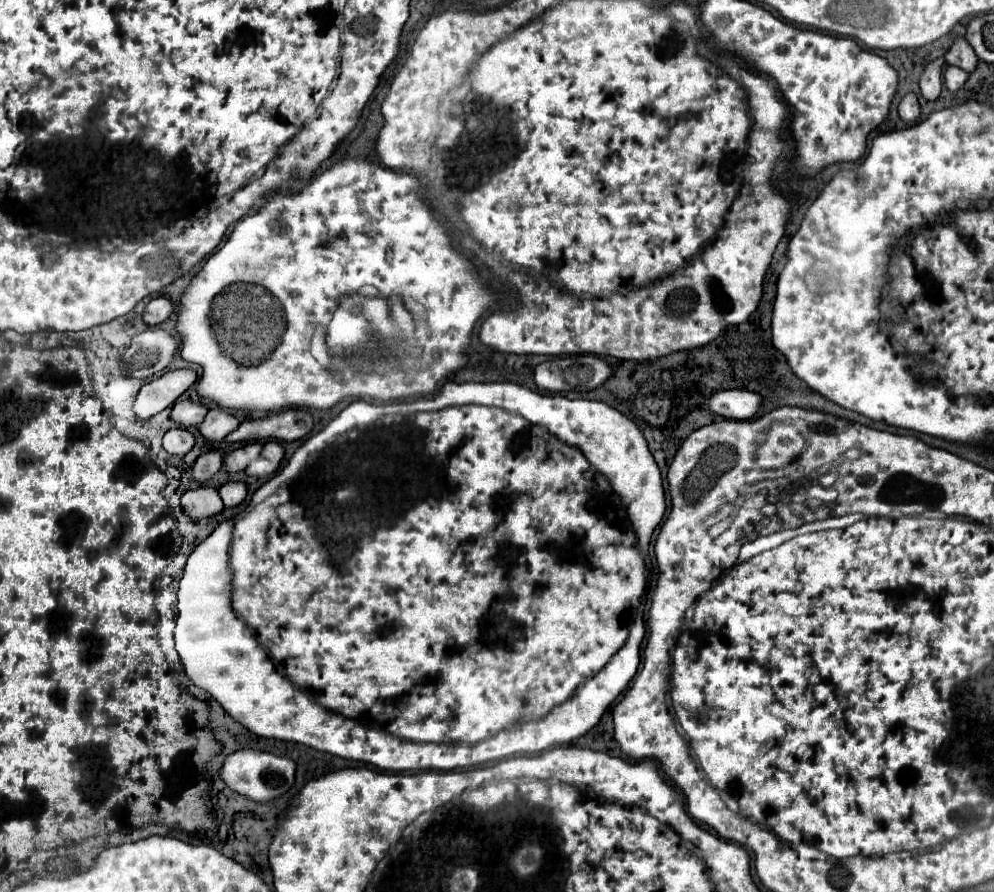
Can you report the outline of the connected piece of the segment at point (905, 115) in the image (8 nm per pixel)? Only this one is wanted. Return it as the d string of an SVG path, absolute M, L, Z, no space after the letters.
M906 93L900 103L898 103L898 115L902 121L906 123L914 123L920 115L920 105L918 105L918 97L914 93Z

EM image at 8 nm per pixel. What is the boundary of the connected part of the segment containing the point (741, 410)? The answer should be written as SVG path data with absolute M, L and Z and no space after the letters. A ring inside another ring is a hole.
M726 389L726 391L714 391L710 395L708 409L726 419L742 421L742 419L754 417L760 403L762 403L762 397L758 393L742 391L742 389Z

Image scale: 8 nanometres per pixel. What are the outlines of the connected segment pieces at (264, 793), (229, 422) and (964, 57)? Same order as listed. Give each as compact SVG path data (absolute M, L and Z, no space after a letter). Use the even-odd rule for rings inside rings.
M242 749L242 751L236 751L226 757L220 777L232 791L236 791L252 801L266 803L266 801L280 797L294 785L294 771L296 771L296 763L288 757L276 757L272 753L256 751L256 749Z
M214 407L208 411L206 419L200 423L200 433L210 441L222 441L230 431L234 431L240 425L240 419L232 415L226 409Z
M964 37L954 41L950 51L944 55L944 59L948 65L956 65L968 73L972 73L976 69L976 63L978 63L978 57L976 57L972 45Z

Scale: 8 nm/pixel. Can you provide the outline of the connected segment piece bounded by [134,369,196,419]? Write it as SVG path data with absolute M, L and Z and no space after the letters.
M176 369L160 375L158 379L142 385L134 409L142 419L150 419L162 409L174 405L174 401L196 381L194 369Z

